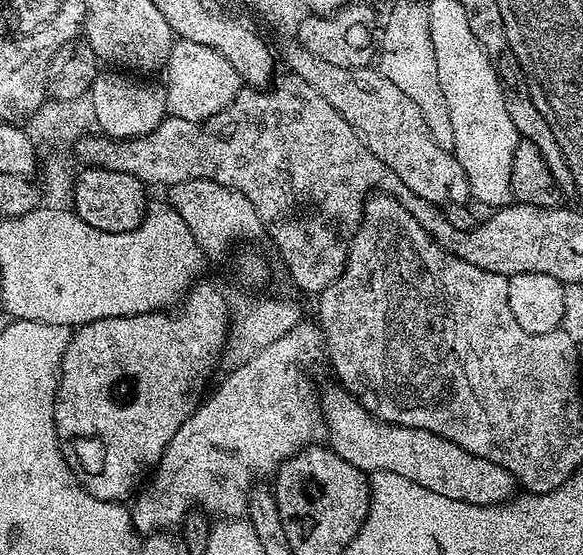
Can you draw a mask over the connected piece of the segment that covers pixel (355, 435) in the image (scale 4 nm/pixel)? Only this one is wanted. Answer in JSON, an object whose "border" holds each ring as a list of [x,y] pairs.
{"border":[[[337,384],[326,394],[324,391],[320,400],[328,445],[347,464],[366,472],[381,470],[383,474],[407,476],[409,482],[439,492],[447,500],[463,500],[476,506],[497,506],[514,497],[515,483],[507,468],[499,468],[499,464],[491,464],[491,460],[483,460],[483,456],[475,456],[451,440],[435,432],[382,422]]]}

